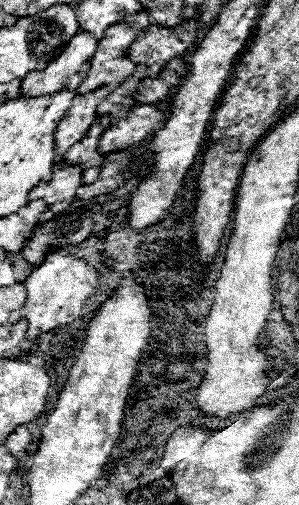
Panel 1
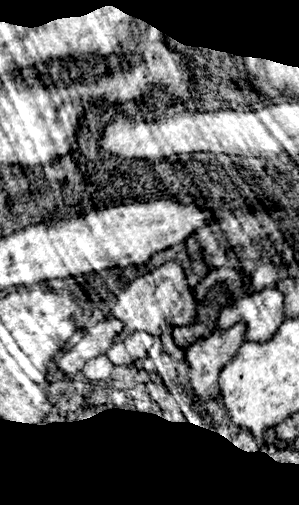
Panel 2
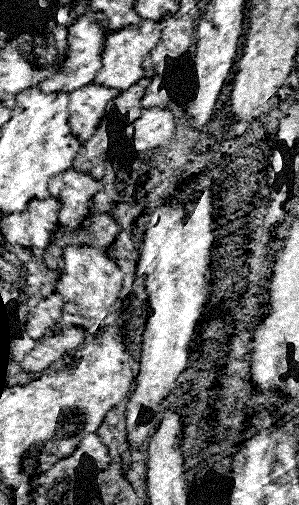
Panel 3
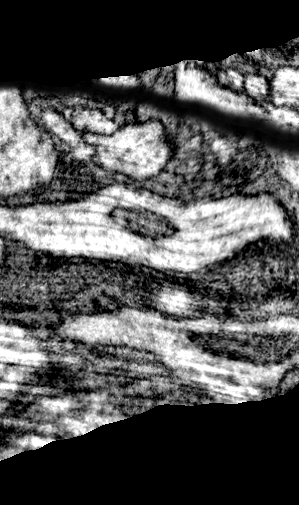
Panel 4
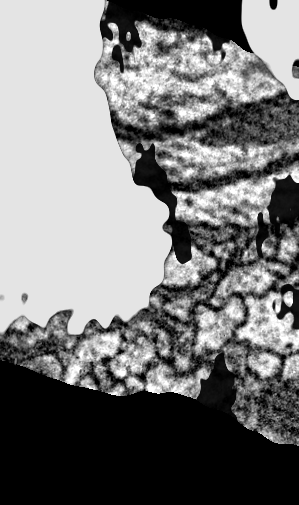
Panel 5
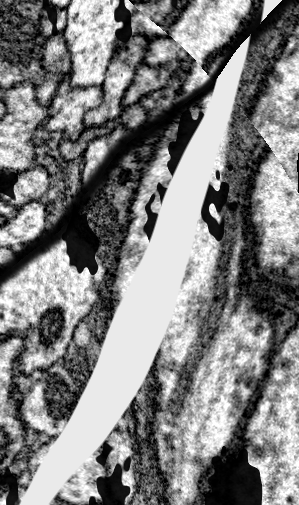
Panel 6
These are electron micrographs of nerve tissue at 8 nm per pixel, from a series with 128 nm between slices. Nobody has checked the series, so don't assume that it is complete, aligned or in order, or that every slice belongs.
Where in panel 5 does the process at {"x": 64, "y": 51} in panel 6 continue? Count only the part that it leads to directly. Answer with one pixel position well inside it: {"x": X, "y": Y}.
{"x": 265, "y": 363}

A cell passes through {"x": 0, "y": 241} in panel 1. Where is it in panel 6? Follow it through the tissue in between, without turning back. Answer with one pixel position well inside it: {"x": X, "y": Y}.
{"x": 67, "y": 110}

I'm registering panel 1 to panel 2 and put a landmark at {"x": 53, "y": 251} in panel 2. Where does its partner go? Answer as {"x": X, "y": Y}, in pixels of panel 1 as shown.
{"x": 100, "y": 384}

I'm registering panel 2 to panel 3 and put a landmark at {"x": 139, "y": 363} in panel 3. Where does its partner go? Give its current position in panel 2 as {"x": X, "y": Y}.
{"x": 52, "y": 276}

